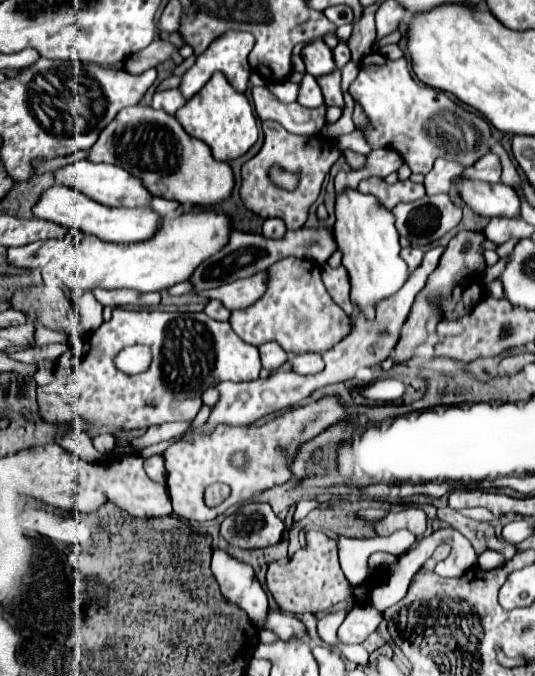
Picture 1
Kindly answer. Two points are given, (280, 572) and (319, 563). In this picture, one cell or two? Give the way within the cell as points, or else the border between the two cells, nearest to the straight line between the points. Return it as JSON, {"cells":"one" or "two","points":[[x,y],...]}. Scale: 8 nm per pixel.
{"cells":"one","points":[[300,564]]}

